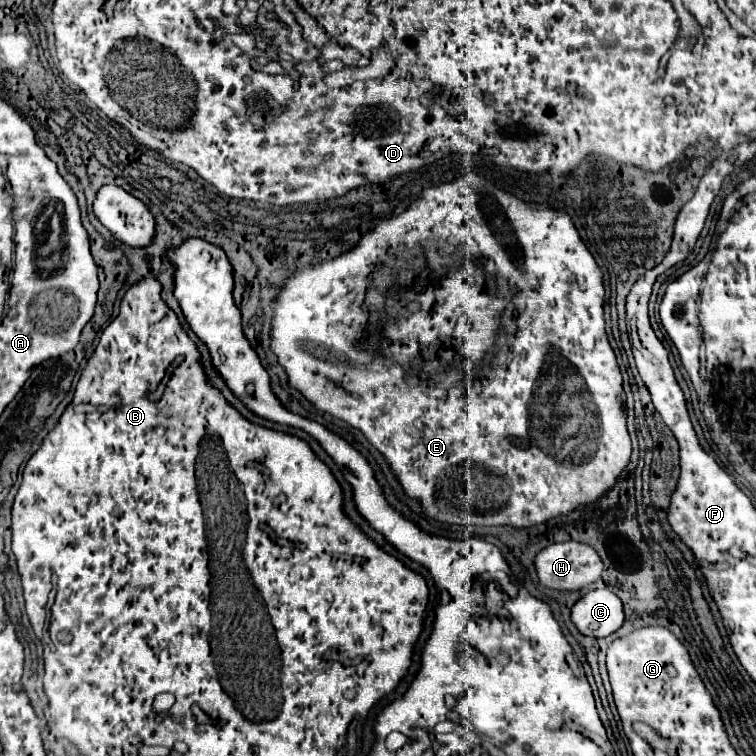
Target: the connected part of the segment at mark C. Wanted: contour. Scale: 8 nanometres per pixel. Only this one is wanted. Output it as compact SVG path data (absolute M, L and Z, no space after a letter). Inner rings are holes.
M608 588L590 590L574 604L572 622L586 636L610 636L624 622L622 600Z

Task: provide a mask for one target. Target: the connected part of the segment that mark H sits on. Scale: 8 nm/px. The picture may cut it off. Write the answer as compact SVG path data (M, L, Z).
M558 542L536 556L538 578L558 590L580 590L594 584L602 574L602 560L594 548L582 542Z

